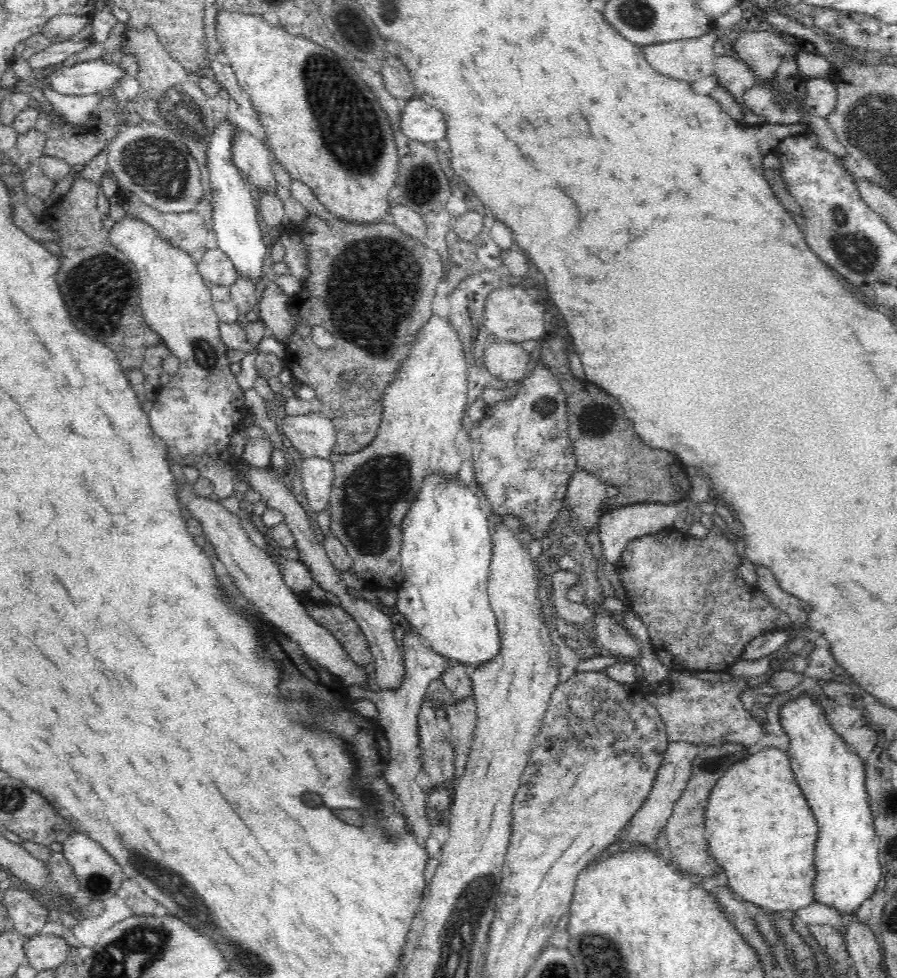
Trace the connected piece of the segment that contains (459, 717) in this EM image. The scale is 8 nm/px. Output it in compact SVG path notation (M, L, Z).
M472 696L464 702L445 704L445 711L452 726L454 738L455 765L454 782L462 778L467 758L473 745L473 734L477 725L477 706Z

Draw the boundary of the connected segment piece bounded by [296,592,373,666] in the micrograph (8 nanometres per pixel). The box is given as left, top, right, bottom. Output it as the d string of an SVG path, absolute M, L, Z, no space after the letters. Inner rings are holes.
M309 592L296 595L306 614L330 631L352 661L361 666L373 662L373 654L362 629L341 605L316 601Z

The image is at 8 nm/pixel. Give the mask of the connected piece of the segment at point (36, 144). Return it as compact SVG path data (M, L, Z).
M31 128L27 133L18 135L17 143L6 153L10 156L12 164L19 166L22 170L30 166L42 156L46 144L46 133Z

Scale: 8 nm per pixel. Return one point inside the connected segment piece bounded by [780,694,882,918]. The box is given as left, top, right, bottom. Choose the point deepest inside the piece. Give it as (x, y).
(847, 865)

